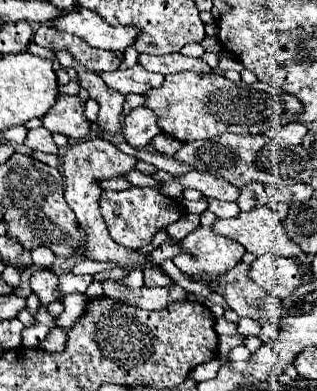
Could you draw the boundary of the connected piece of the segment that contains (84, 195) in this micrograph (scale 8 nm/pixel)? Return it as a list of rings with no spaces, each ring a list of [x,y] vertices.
[[[92,138],[92,140],[72,142],[68,152],[64,154],[62,168],[64,168],[64,176],[66,176],[66,202],[74,210],[76,220],[86,234],[84,254],[92,260],[98,260],[98,262],[108,262],[110,260],[110,262],[116,262],[116,264],[140,266],[140,270],[150,268],[152,264],[146,262],[144,254],[138,254],[136,250],[130,250],[130,248],[122,248],[120,244],[116,244],[110,238],[110,234],[106,230],[106,224],[104,224],[104,220],[100,216],[100,210],[98,210],[98,198],[102,194],[100,182],[108,180],[108,178],[114,178],[114,176],[124,176],[124,174],[130,174],[132,170],[136,170],[136,158],[120,152],[116,148],[116,144],[112,144],[104,138]]]

